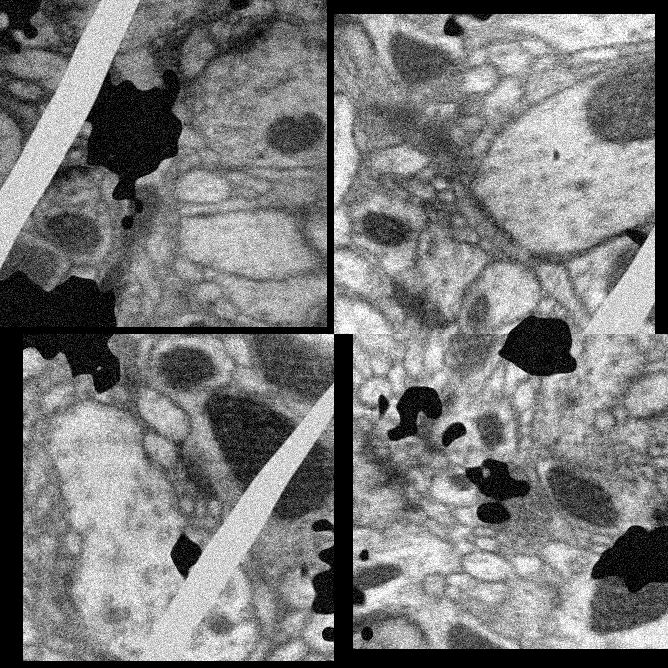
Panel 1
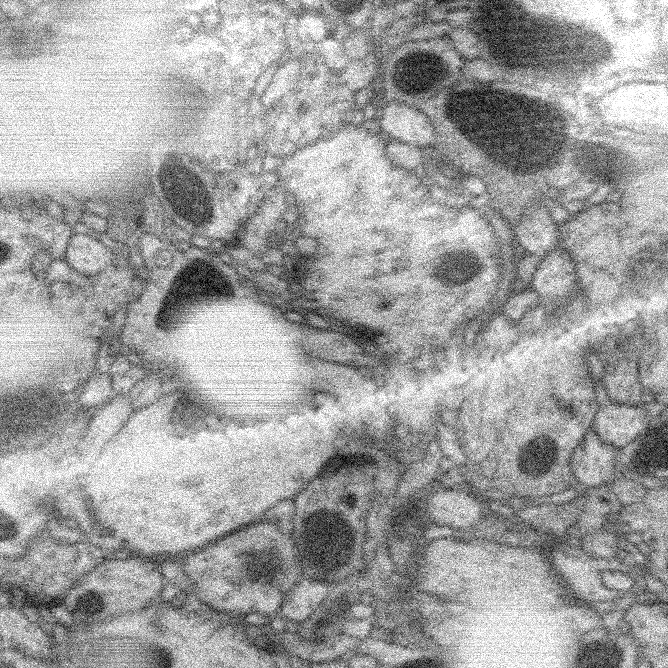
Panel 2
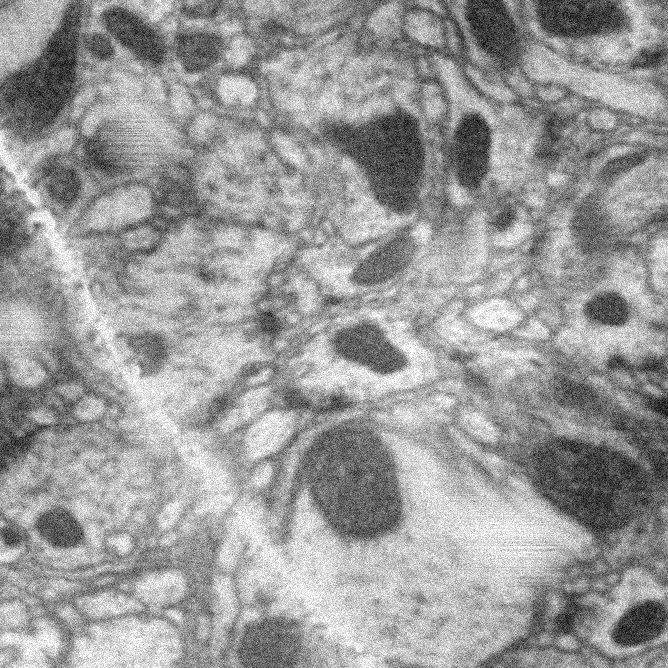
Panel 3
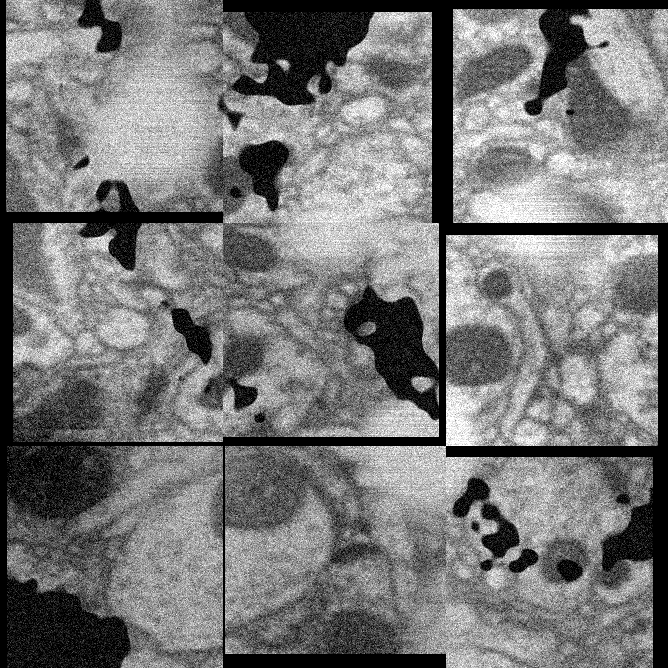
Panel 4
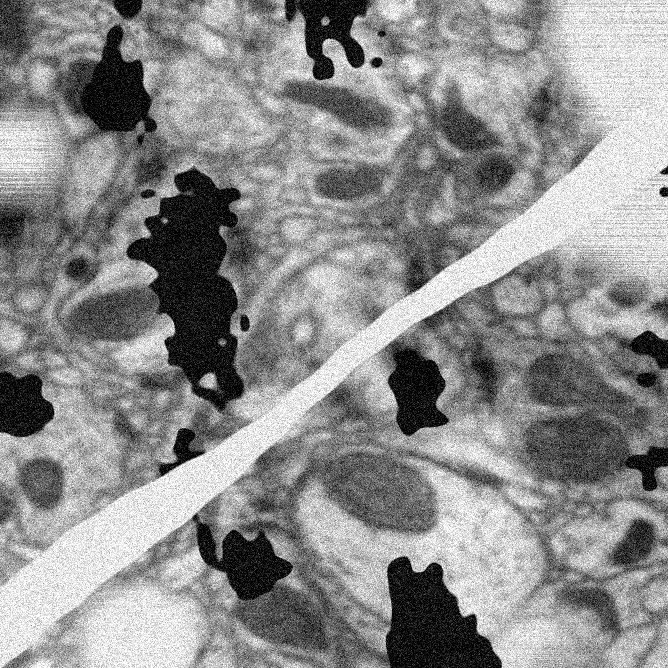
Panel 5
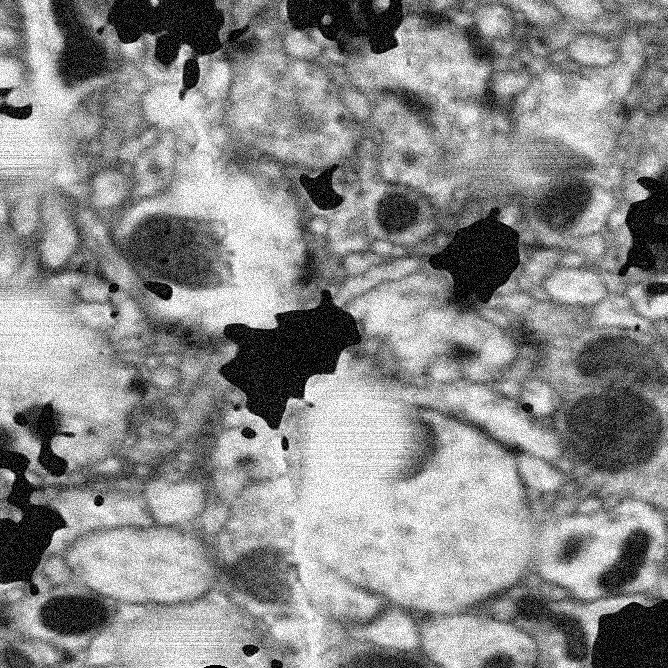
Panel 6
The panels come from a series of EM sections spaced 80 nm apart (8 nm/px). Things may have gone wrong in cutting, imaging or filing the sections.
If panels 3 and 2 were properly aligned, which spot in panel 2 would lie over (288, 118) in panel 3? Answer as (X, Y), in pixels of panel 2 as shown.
(275, 56)

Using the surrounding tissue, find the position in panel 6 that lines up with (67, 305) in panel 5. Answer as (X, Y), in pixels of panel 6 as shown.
(135, 218)

